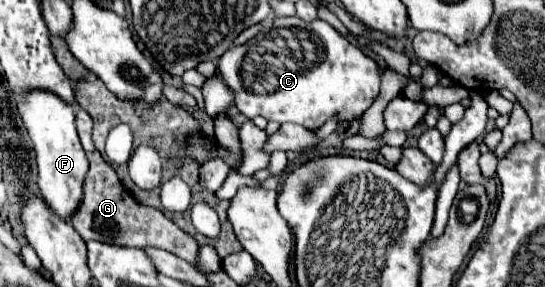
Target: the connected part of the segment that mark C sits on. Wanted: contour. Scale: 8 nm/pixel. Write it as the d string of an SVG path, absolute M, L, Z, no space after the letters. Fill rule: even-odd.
M277 17L269 25L269 29L261 29L245 45L229 49L219 59L219 73L235 93L237 109L248 119L261 115L267 121L279 124L297 123L308 129L325 125L331 117L337 117L339 125L357 119L379 97L383 77L379 63L367 57L359 47L349 43L329 23L325 23L323 19L305 23L299 17Z

